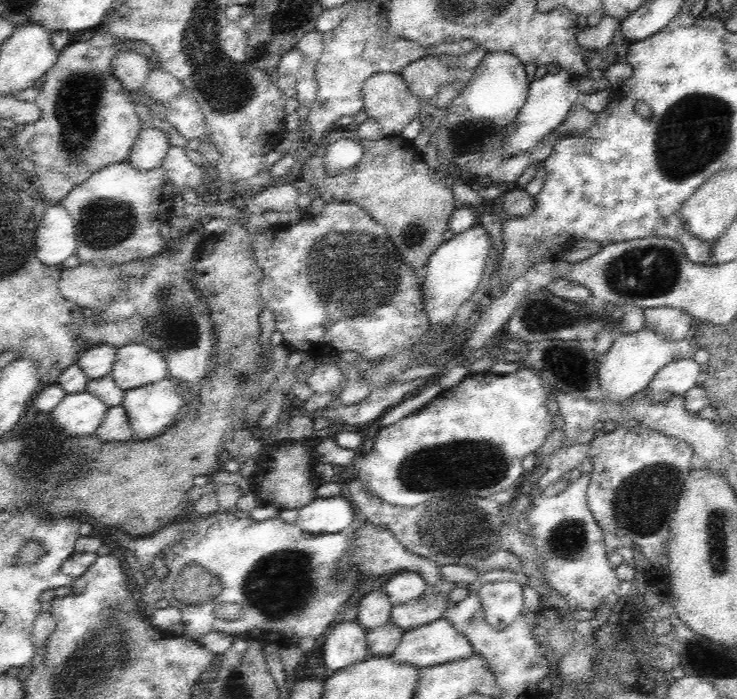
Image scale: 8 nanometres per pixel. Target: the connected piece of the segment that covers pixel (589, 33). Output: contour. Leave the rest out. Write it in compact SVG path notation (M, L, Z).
M603 15L596 26L586 26L578 30L578 45L585 50L602 51L612 43L616 30L621 27L621 20L618 17Z

